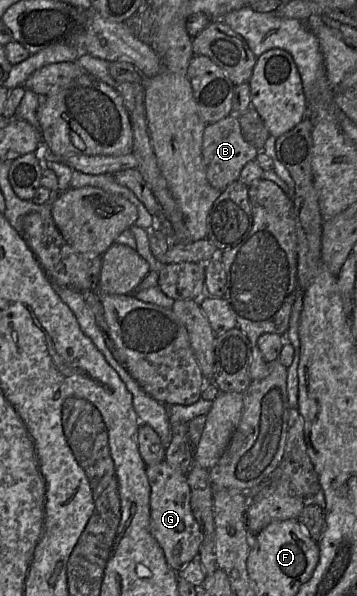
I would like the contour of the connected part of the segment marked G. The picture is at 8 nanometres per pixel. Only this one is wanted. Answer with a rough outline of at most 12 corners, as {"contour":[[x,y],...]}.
{"contour":[[146,466],[150,532],[177,572],[199,557],[187,475]]}

